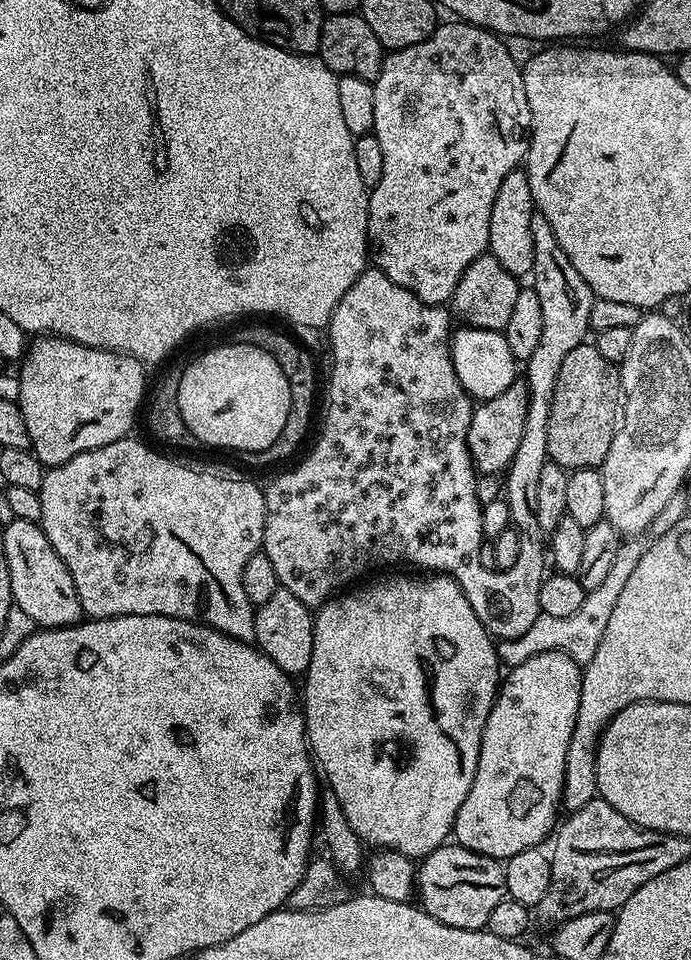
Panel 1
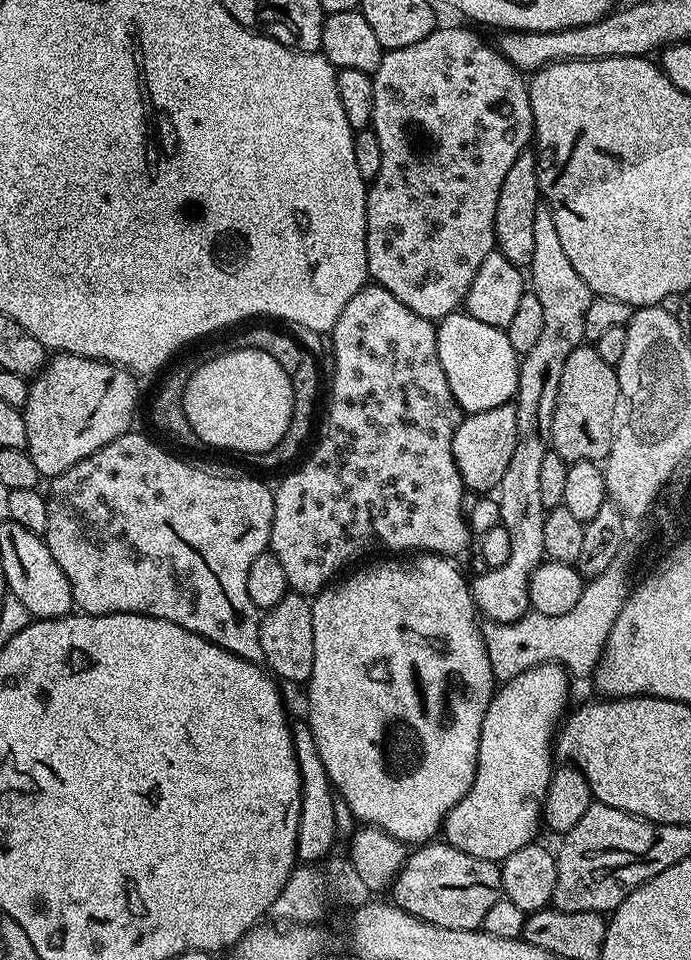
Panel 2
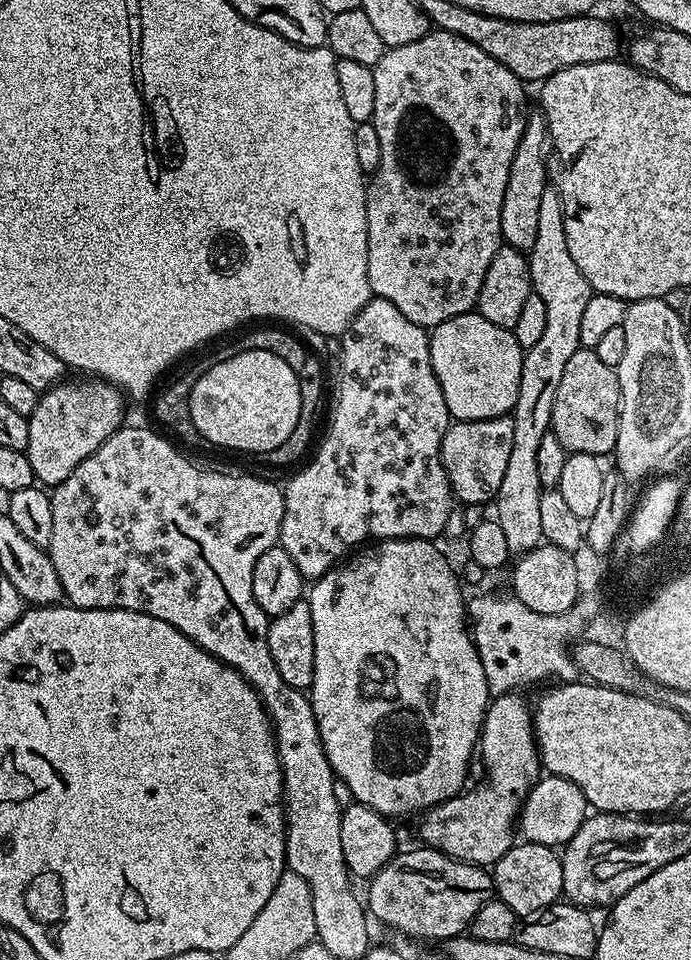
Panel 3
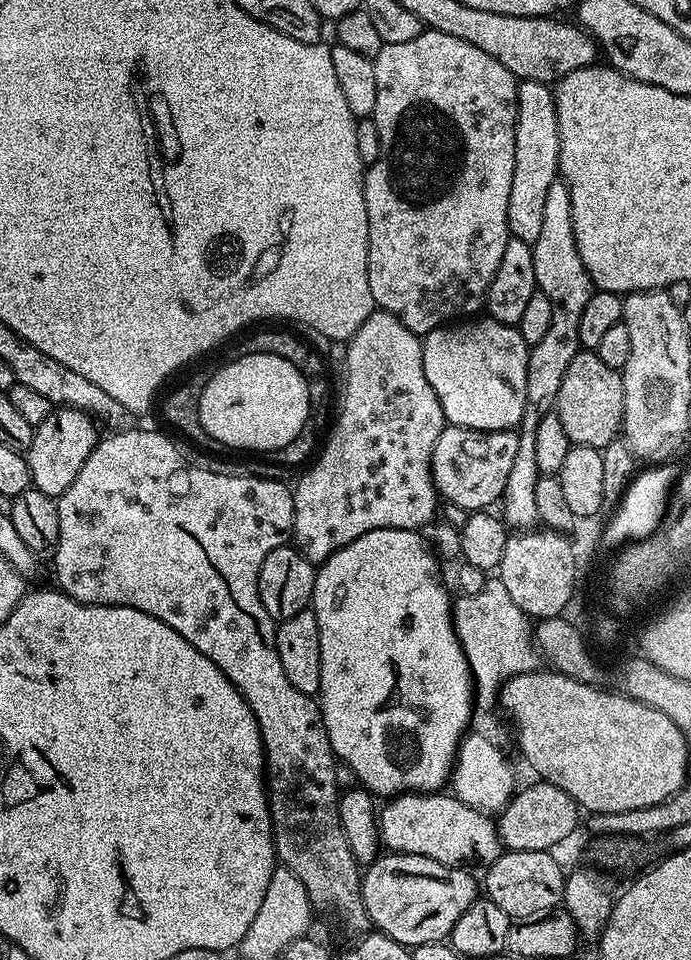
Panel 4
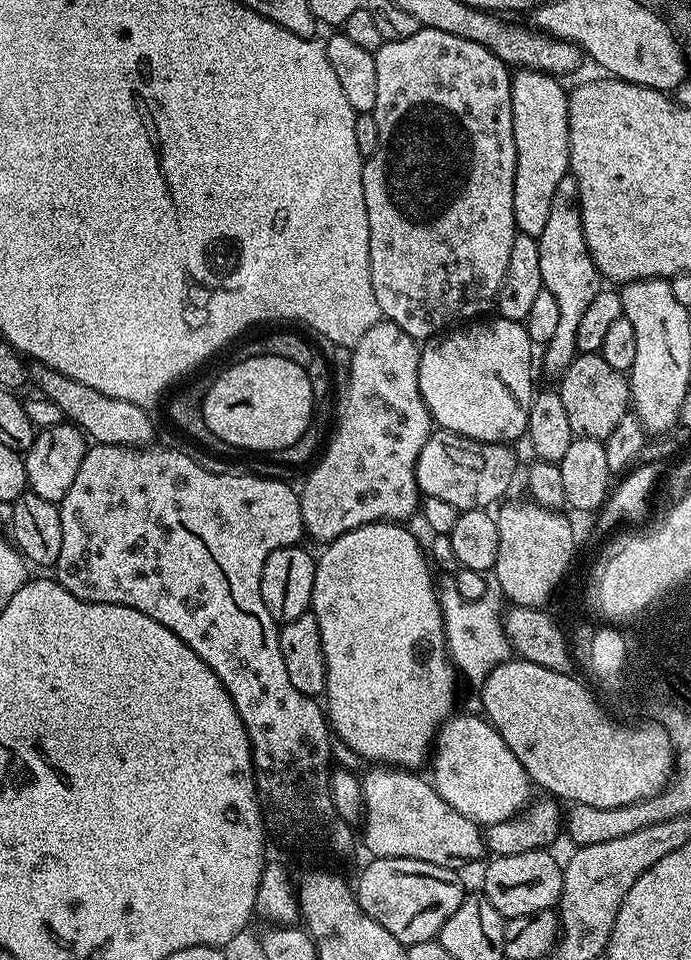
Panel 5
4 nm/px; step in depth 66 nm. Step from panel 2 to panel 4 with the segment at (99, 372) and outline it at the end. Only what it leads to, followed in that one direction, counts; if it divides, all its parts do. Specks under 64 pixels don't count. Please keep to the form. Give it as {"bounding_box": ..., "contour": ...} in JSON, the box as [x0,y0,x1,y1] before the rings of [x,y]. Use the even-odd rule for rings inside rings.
{"bounding_box":[26,407,98,498],"contour":[[[57,407],[41,424],[35,425],[32,441],[26,453],[30,466],[31,487],[42,490],[42,494],[59,498],[74,482],[82,462],[94,450],[98,439],[97,421],[77,408]]]}

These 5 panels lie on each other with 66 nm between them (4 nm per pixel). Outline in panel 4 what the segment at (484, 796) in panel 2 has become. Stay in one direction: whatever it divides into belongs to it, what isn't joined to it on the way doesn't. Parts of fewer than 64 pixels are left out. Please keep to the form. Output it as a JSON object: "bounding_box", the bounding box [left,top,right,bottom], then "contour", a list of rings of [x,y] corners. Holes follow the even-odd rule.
{"bounding_box":[379,792,502,866],"contour":[[[406,792],[393,796],[388,804],[379,809],[380,843],[389,853],[405,852],[415,856],[434,858],[434,862],[442,862],[446,866],[472,866],[475,860],[481,860],[484,866],[492,864],[498,859],[502,851],[500,835],[496,833],[496,820],[487,812],[479,812],[471,808],[451,794],[421,794],[419,792]]]}

